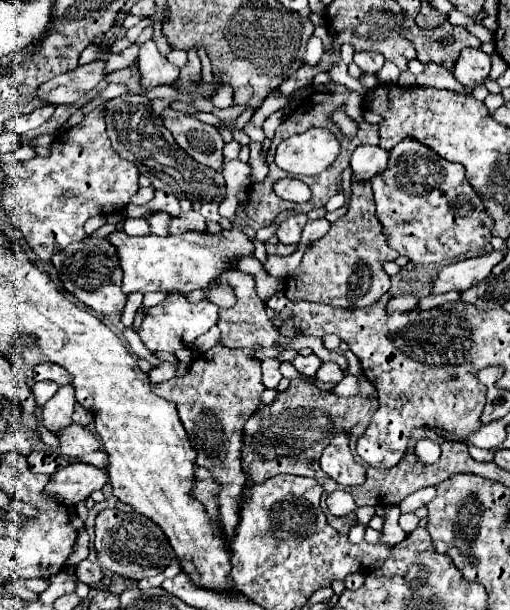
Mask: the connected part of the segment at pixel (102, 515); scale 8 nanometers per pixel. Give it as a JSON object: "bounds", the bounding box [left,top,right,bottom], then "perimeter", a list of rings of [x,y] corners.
{"bounds":[95,508,177,580],"perimeter":[[[117,508],[101,510],[95,518],[95,552],[103,568],[109,568],[131,580],[157,576],[171,562],[177,560],[173,548],[169,546],[167,536],[155,522],[141,514],[119,512]]]}

